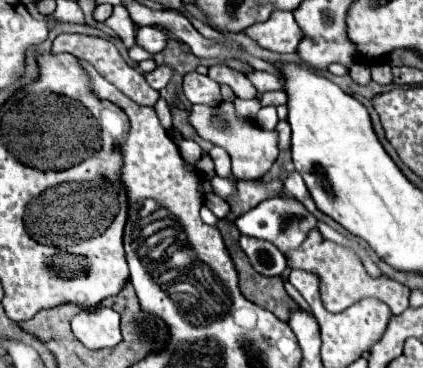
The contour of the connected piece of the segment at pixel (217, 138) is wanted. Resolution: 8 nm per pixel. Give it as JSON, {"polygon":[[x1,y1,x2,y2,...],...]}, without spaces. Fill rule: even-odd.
{"polygon":[[221,102,217,106,207,104,193,104,189,112,189,122,195,128,195,132,203,138,213,142,215,146,221,146,227,150,233,162,233,176,237,180,259,180,263,174,273,166,273,162,279,156,277,148,277,132,269,132,259,128,251,118,243,118,235,112,233,102],[213,120,221,120,225,126,217,128]]}

